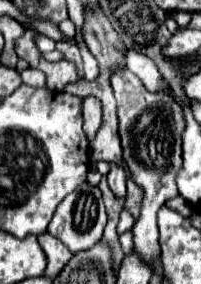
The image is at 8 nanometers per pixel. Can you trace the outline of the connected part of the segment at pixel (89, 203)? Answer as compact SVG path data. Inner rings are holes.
M83 182L79 188L67 194L63 202L57 206L47 232L55 234L71 252L75 252L75 250L89 250L95 242L99 242L103 236L105 224L107 224L107 214L105 214L105 204L103 204L99 186Z

